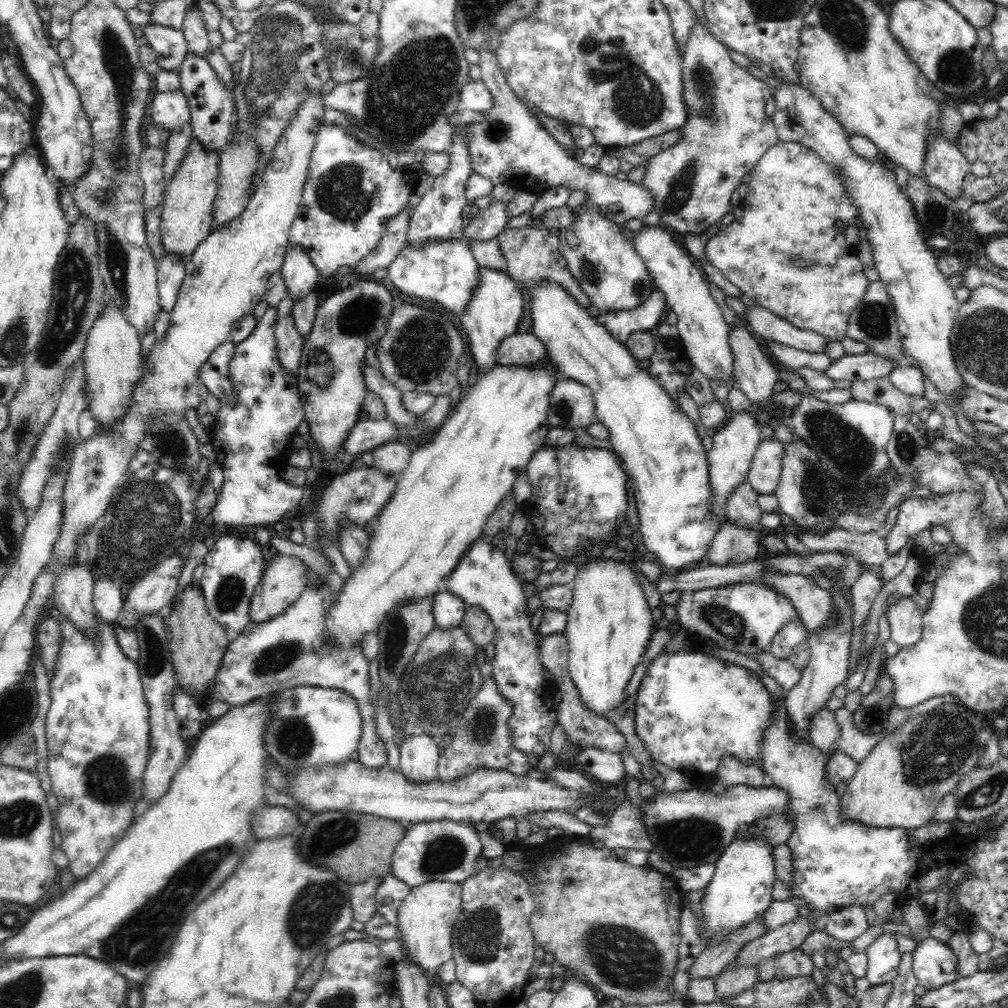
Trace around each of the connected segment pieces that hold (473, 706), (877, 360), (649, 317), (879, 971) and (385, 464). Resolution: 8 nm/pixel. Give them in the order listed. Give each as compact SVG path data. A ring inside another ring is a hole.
M488 678L481 685L476 698L470 702L470 708L466 710L466 714L460 719L457 729L451 736L450 746L439 756L436 780L440 783L457 781L480 767L506 770L516 775L526 775L529 770L530 775L536 775L534 768L539 759L538 755L526 757L510 745L508 725L506 725L510 716L511 706L499 695L494 678Z
M870 353L857 355L843 355L822 371L823 374L834 380L849 380L850 382L867 381L887 377L892 371L890 361Z
M660 290L653 293L637 308L631 311L595 312L594 319L604 327L611 338L624 345L628 338L639 332L646 332L660 322L661 313L667 303Z
M885 934L876 937L876 940L867 949L867 971L865 977L870 986L891 983L898 974L901 955L894 939L894 935Z
M395 441L384 443L372 450L373 468L386 475L400 476L407 468L411 459L411 450L408 446Z

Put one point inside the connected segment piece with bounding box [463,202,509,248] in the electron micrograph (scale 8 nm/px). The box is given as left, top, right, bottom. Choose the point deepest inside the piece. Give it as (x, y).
(488, 225)

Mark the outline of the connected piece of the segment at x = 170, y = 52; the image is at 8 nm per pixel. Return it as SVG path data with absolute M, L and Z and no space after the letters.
M154 23L144 27L142 41L147 42L156 51L160 70L179 74L188 54L187 40L182 31Z

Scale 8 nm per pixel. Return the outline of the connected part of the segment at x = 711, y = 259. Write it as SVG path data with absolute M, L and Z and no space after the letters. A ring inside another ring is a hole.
M778 141L770 150L764 153L757 165L750 172L750 183L746 190L746 196L742 202L744 216L739 220L726 221L719 232L713 238L710 238L704 246L704 257L714 268L717 268L726 279L734 286L740 289L740 292L746 294L748 298L752 298L755 304L770 310L776 316L790 322L790 325L796 326L799 330L808 330L814 332L829 342L842 341L846 337L846 332L850 324L850 313L861 304L866 294L866 289L869 287L870 281L865 276L865 266L859 259L856 248L846 242L845 232L838 230L838 222L842 222L844 227L860 227L860 209L854 206L854 201L850 199L850 191L848 184L837 174L837 169L830 166L817 152L814 152L810 147L804 146L798 142Z

